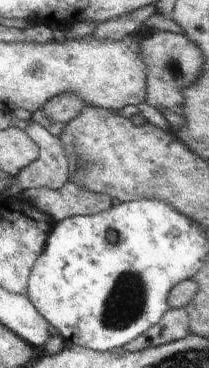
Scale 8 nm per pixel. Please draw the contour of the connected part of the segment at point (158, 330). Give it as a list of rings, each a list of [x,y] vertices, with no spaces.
[[[169,309],[155,326],[148,328],[143,334],[133,339],[123,348],[113,349],[113,352],[135,352],[151,346],[169,344],[189,336],[189,318],[187,312],[181,309]]]

